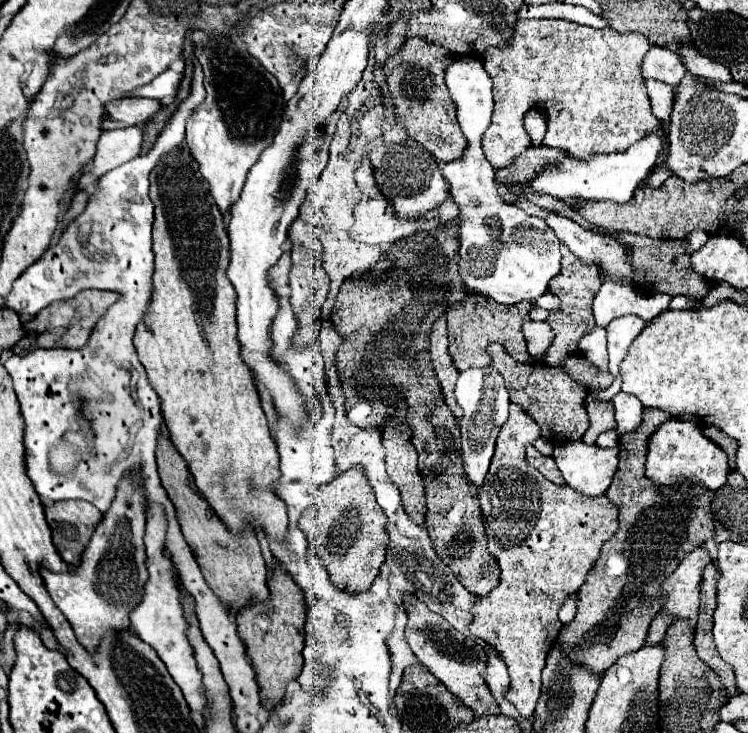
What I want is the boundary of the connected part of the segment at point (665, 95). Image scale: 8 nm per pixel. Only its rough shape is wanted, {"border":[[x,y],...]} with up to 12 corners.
{"border":[[646,80],[652,114],[668,120],[674,88],[666,82]]}

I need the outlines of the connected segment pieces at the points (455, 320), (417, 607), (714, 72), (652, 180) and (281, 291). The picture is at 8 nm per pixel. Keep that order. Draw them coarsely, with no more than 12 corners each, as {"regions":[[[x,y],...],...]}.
{"regions":[[[482,296],[448,310],[454,366],[490,366],[494,342],[528,362],[522,324],[530,302]],[[404,596],[406,642],[476,716],[500,714],[486,654]],[[680,44],[682,66],[698,78],[732,82],[728,68]],[[660,164],[652,176],[646,180],[646,186],[660,188],[666,178],[668,172],[666,164]],[[286,250],[269,270],[270,288],[286,296],[290,252]]]}

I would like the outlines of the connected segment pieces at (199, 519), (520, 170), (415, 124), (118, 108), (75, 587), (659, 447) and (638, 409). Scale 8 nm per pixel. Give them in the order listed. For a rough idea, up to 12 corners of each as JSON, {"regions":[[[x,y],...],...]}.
{"regions":[[[168,428],[158,474],[182,534],[226,606],[266,600],[268,568],[194,486]],[[528,148],[514,164],[496,170],[496,184],[534,178],[546,160],[568,152]],[[416,36],[382,64],[398,124],[440,162],[466,138],[452,52]],[[150,98],[106,104],[104,130],[140,126],[160,108]],[[122,480],[66,574],[40,570],[94,654],[148,580],[144,496]],[[670,418],[648,440],[654,486],[718,490],[726,454],[690,420]],[[636,396],[612,398],[620,434],[642,424],[644,406]]]}

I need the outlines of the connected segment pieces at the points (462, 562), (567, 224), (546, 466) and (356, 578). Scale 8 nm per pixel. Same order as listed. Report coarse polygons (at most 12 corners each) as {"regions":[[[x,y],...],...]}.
{"regions":[[[478,492],[426,494],[434,552],[468,592],[500,572],[486,550]],[[546,212],[544,222],[582,262],[630,282],[632,266],[618,240]],[[532,444],[526,460],[550,482],[564,486],[554,458],[542,456]],[[360,468],[322,486],[300,528],[358,594],[384,564],[386,516]]]}

